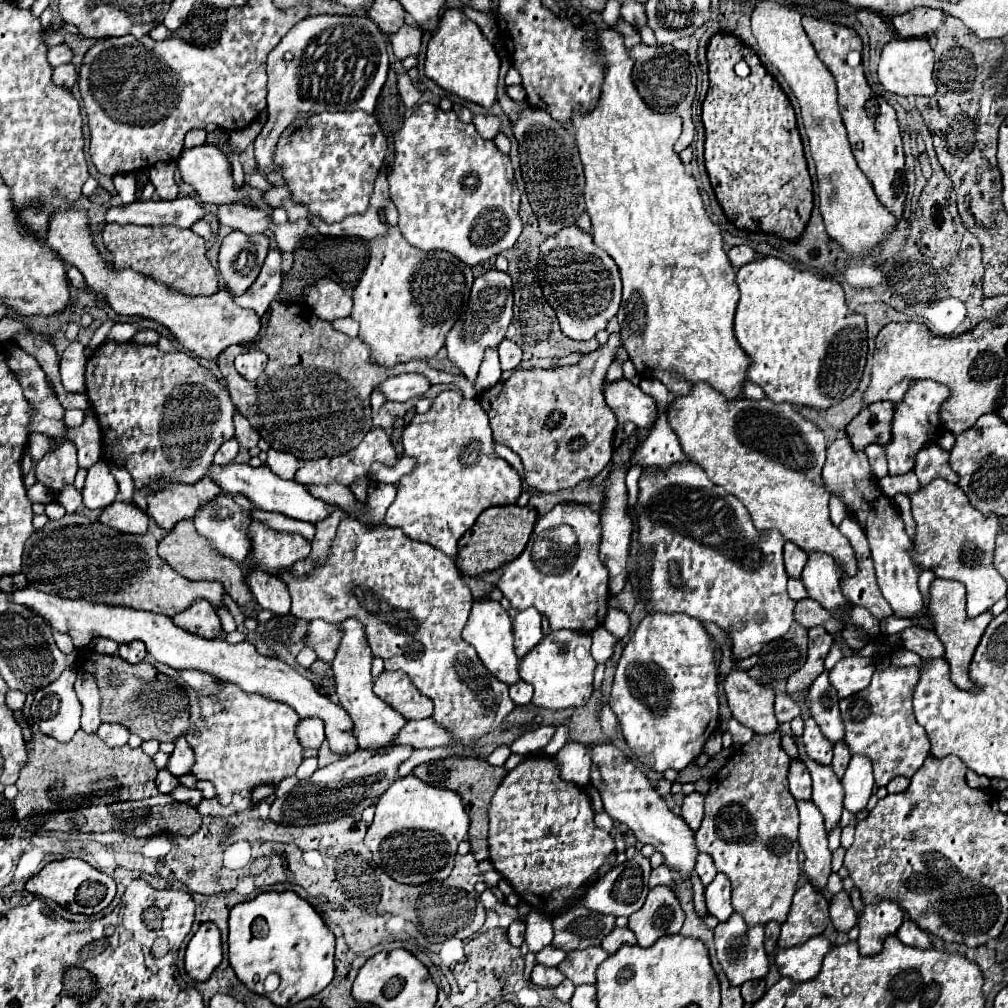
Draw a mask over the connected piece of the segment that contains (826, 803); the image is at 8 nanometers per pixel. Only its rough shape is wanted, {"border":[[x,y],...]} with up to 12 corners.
{"border":[[802,737],[801,759],[813,778],[813,804],[825,816],[825,830],[839,824],[845,792],[831,766],[811,762]]}

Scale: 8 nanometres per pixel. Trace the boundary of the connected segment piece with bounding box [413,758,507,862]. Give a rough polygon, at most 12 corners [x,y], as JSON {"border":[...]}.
{"border":[[443,758],[413,774],[457,792],[469,844],[489,860],[487,808],[507,770],[481,758]]}

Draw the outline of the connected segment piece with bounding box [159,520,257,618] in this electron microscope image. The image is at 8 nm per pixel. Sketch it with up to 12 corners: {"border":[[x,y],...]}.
{"border":[[193,520],[159,542],[159,556],[191,580],[217,580],[257,618],[239,562],[219,554]]}

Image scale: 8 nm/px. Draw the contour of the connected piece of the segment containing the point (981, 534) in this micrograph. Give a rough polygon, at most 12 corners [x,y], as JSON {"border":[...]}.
{"border":[[935,478],[907,496],[913,564],[965,584],[969,616],[1007,592],[1001,516]]}

